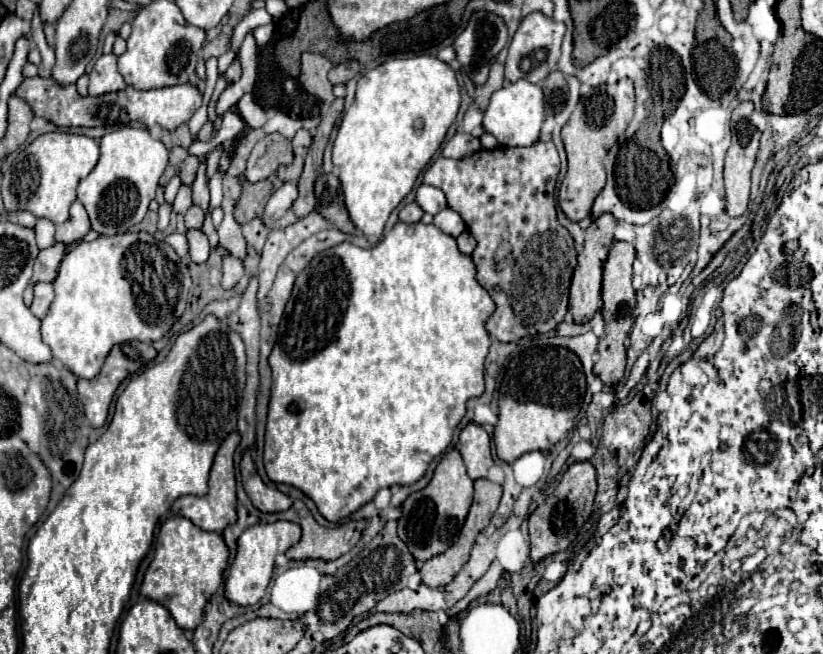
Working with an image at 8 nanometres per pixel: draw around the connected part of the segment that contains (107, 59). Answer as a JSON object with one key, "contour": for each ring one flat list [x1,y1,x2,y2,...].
{"contour":[[110,53,110,55,102,55,94,63,94,69,90,73,90,87,88,87,92,97,100,97,104,93,114,93,114,91,126,89,126,83,116,69,116,61,118,61,118,57,114,53]]}

